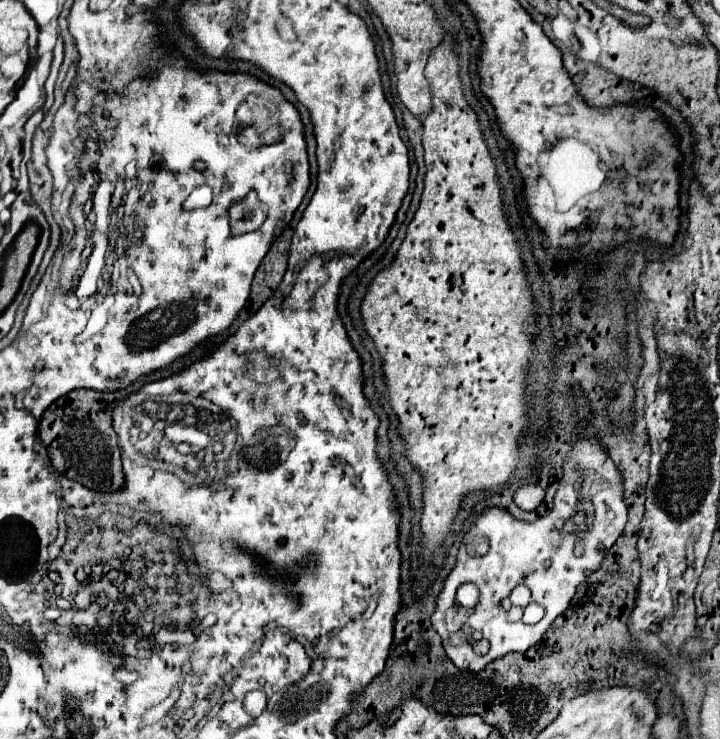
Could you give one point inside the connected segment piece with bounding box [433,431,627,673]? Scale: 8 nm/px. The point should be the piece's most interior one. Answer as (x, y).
(552, 561)

